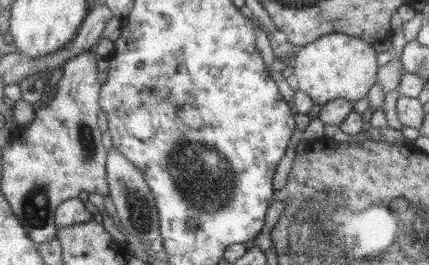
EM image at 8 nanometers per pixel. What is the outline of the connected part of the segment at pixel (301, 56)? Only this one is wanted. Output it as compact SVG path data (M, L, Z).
M342 33L326 34L301 46L291 57L293 74L298 80L298 89L306 93L313 104L323 105L332 99L344 99L355 103L366 95L376 83L376 52L370 43L355 36Z

